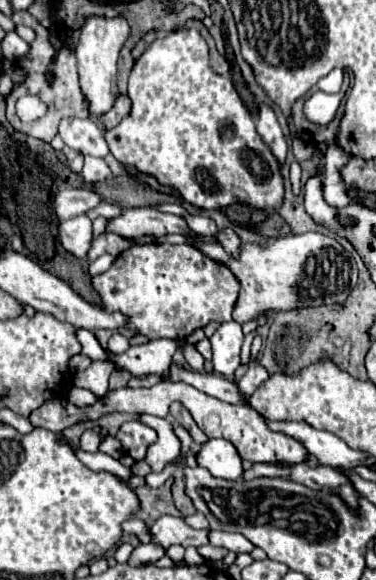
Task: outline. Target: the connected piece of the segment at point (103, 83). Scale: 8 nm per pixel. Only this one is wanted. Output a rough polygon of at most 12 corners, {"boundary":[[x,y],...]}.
{"boundary":[[93,16],[75,52],[93,118],[117,90],[117,58],[129,24]]}

